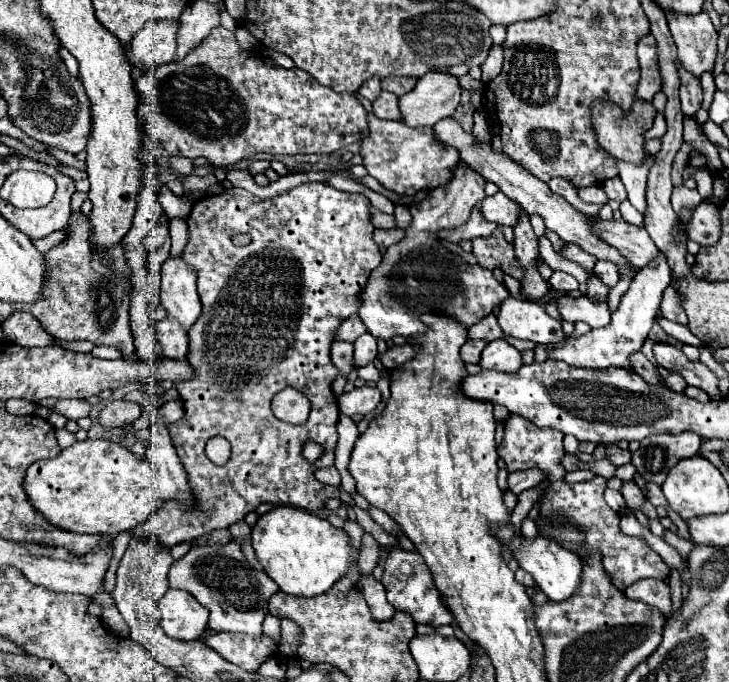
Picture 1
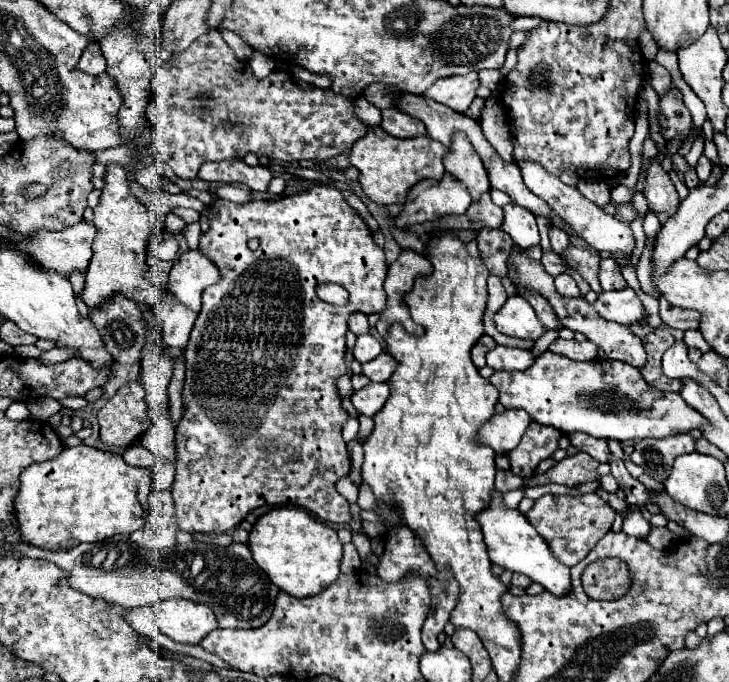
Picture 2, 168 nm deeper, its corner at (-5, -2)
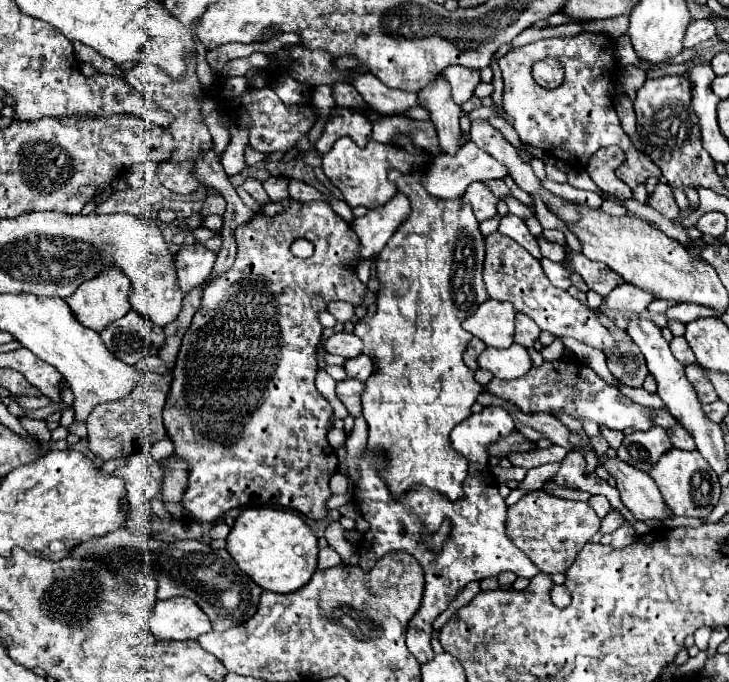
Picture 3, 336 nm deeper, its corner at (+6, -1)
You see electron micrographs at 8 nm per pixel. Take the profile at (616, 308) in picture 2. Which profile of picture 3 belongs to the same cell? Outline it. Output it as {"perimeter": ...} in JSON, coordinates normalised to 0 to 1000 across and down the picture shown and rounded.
{"perimeter":[[[853,415],[845,424],[840,424],[837,433],[831,433],[826,438],[826,447],[834,453],[867,456],[867,459],[878,462],[894,438],[897,438],[897,433],[889,433],[886,427],[878,427],[875,421],[864,421],[861,415]]]}

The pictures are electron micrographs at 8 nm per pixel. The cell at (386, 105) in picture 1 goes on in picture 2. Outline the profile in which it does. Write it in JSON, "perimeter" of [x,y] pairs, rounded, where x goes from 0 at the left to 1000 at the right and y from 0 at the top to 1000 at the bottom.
{"perimeter":[[[528,158],[525,161],[525,179],[523,188],[542,199],[542,202],[567,202],[567,199],[586,199],[586,191],[580,188],[580,179],[572,173],[564,173],[553,167],[545,158]]]}

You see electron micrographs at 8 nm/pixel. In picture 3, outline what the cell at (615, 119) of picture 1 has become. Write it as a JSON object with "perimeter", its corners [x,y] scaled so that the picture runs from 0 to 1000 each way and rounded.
{"perimeter":[[[903,268],[903,271],[897,274],[897,283],[889,286],[886,298],[889,298],[894,306],[900,306],[903,312],[908,312],[911,318],[916,318],[916,321],[925,321],[925,318],[927,318],[930,301],[927,301],[927,295],[925,295],[925,289],[922,289],[922,277],[919,277],[916,271]]]}

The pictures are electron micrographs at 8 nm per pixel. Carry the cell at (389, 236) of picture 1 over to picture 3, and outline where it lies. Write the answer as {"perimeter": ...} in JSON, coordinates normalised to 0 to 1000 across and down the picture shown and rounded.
{"perimeter":[[[647,268],[647,274],[642,274],[642,280],[636,283],[634,295],[650,306],[650,315],[656,324],[675,321],[683,312],[680,309],[683,292],[669,280],[664,268]]]}

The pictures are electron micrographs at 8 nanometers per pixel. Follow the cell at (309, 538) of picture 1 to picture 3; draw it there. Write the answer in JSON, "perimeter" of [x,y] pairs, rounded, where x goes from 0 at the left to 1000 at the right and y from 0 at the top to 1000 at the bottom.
{"perimeter":[[[365,740],[340,743],[326,755],[310,790],[310,805],[348,855],[376,870],[409,867],[436,834],[436,790],[431,779],[409,752]]]}

